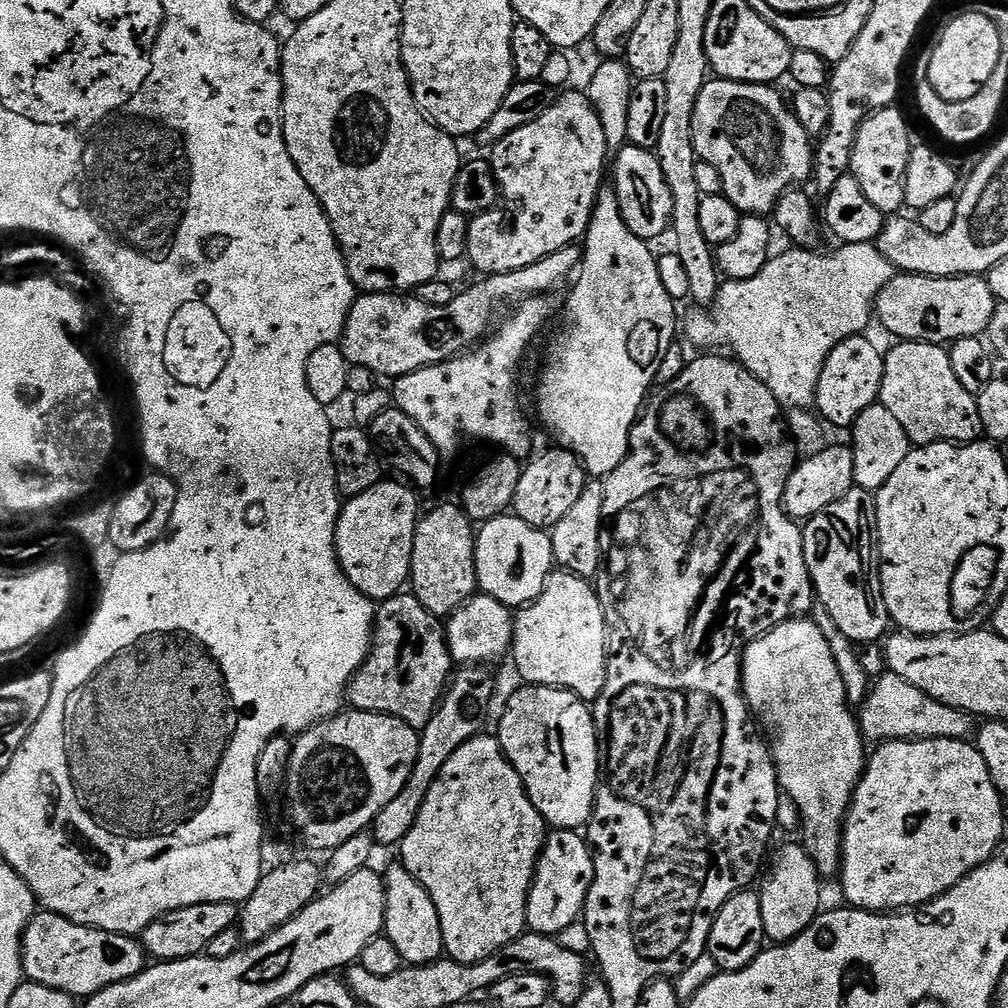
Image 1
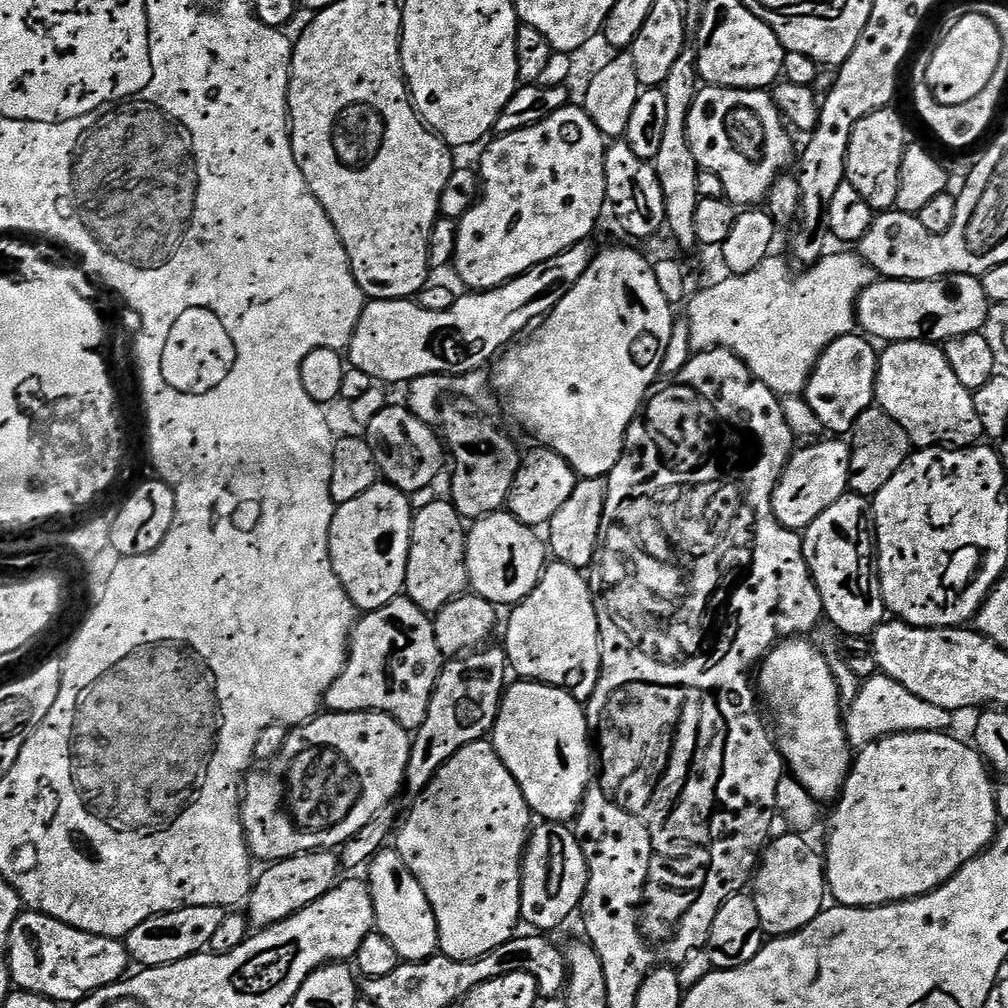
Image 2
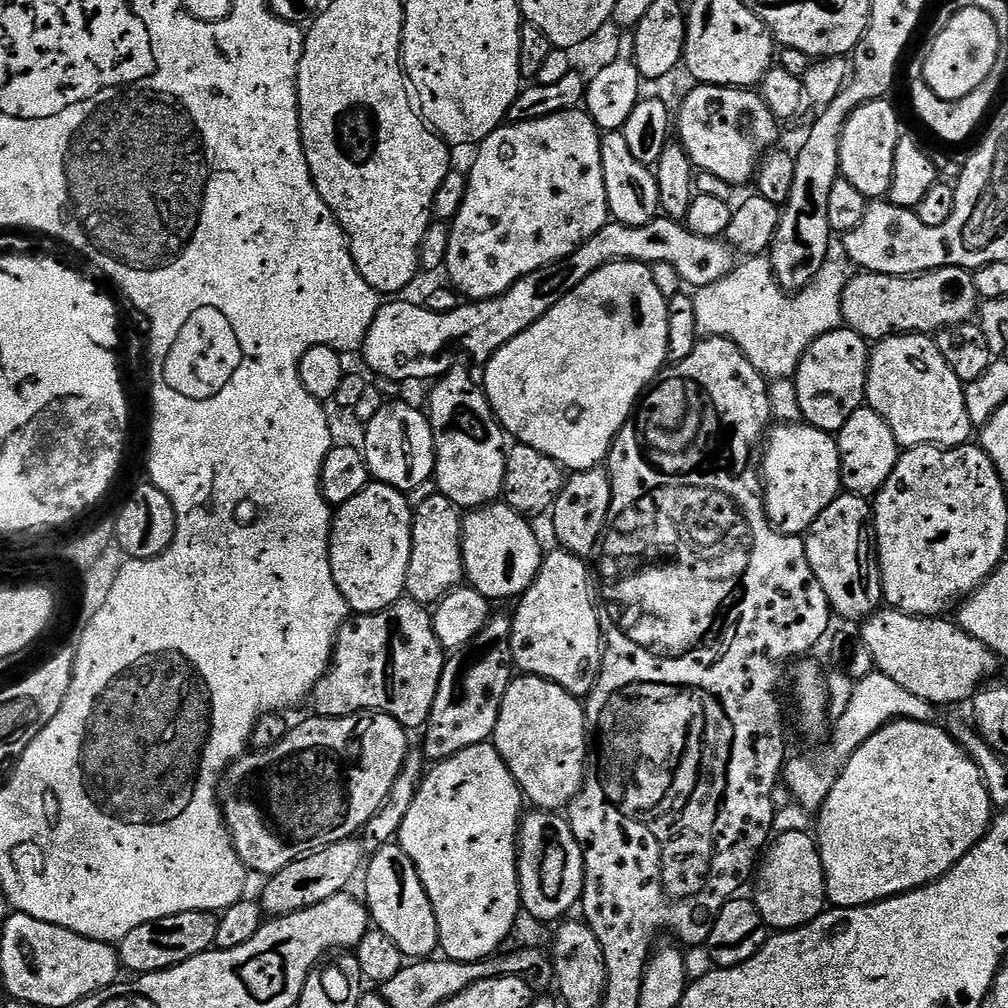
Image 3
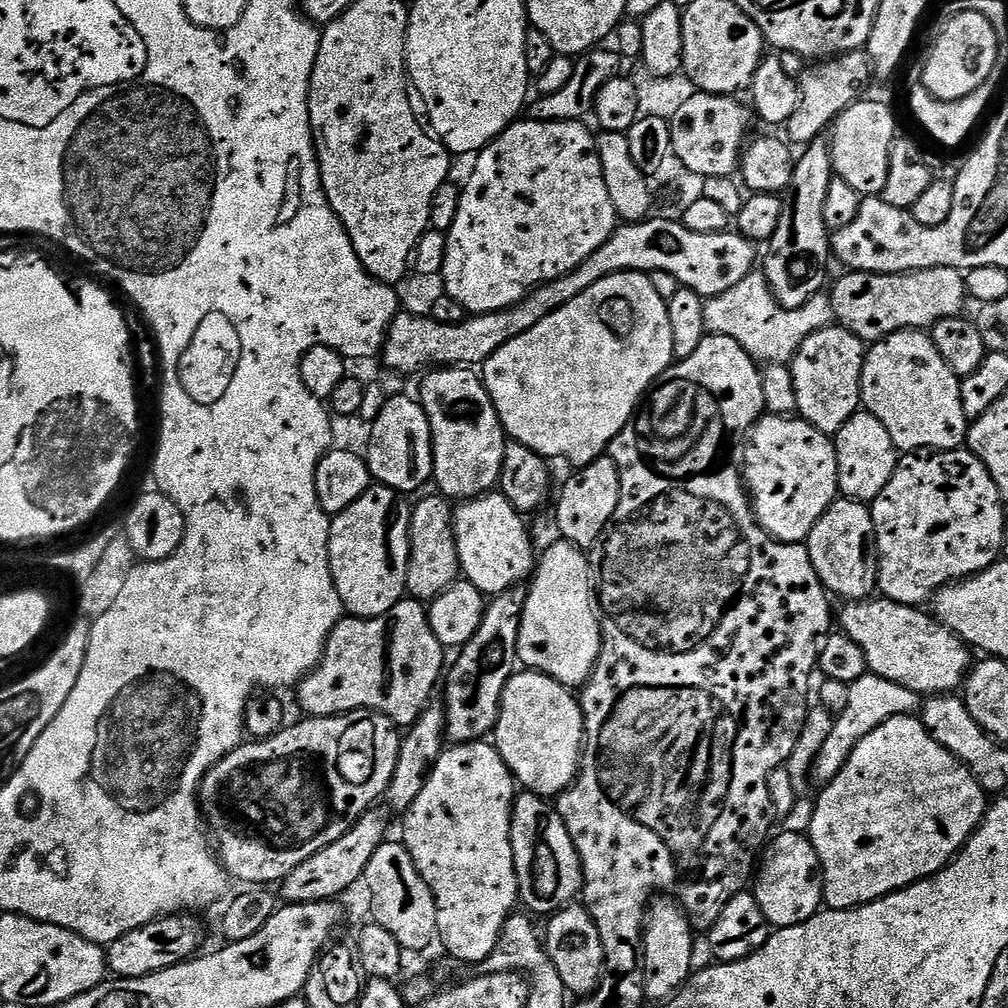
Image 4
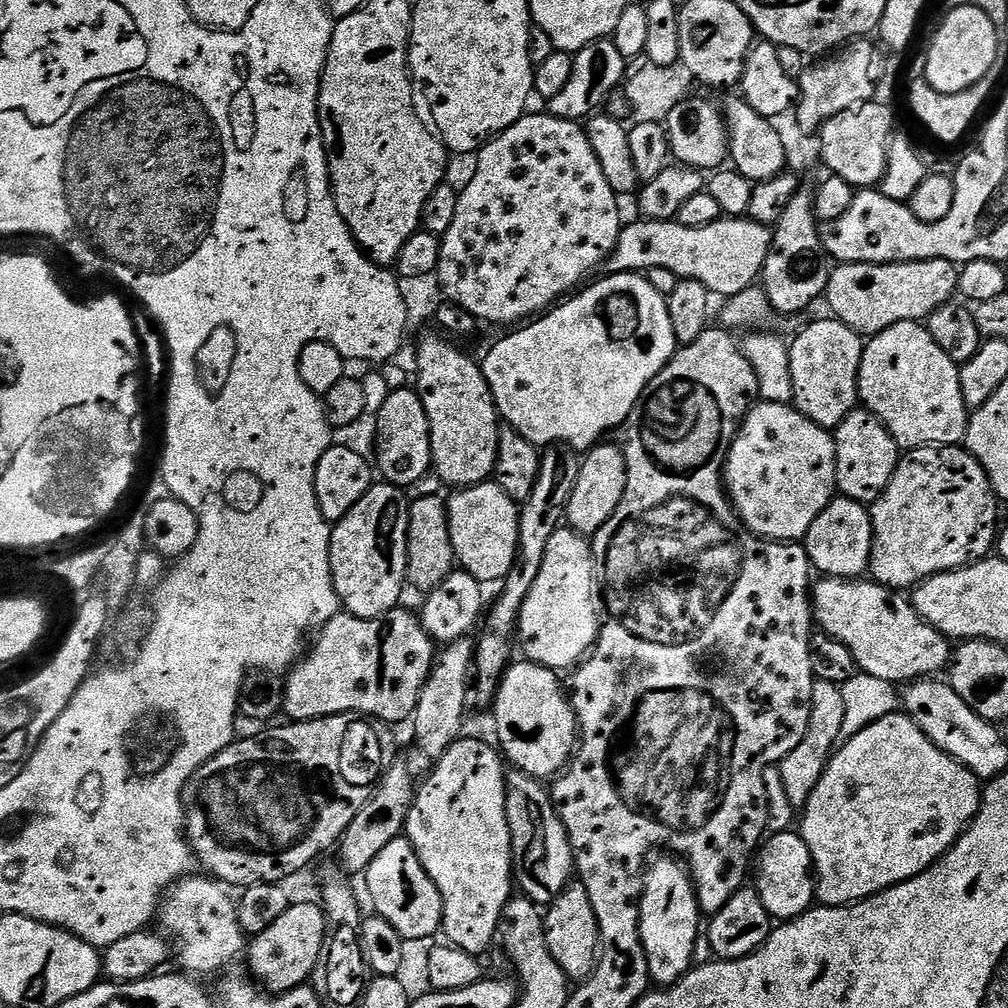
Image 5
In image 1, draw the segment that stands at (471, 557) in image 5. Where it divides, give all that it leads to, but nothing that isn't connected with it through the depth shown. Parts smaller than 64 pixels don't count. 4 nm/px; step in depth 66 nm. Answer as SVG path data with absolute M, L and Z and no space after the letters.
M514 514L483 521L476 534L476 582L479 591L519 610L542 594L554 571L552 537L547 531L522 522Z

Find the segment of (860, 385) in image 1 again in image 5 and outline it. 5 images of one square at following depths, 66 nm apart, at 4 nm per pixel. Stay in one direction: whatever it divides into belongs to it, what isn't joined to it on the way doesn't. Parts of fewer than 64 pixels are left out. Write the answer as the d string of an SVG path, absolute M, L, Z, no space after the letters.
M827 318L808 324L791 341L790 374L794 378L794 407L818 426L835 430L851 412L857 411L860 399L858 374L865 341L841 320Z

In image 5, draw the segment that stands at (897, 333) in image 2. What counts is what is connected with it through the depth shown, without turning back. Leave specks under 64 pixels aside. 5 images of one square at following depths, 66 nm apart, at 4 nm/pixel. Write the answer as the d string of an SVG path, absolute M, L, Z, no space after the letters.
M911 260L910 262L902 262L901 264L836 264L828 274L826 301L828 300L828 308L832 311L829 313L835 319L841 320L846 326L850 326L850 330L854 330L861 338L871 338L898 322L910 322L911 320L917 322L927 321L928 316L934 314L934 310L938 310L942 305L949 303L957 295L958 289L956 283L959 277L960 274L957 265L951 264L948 260Z

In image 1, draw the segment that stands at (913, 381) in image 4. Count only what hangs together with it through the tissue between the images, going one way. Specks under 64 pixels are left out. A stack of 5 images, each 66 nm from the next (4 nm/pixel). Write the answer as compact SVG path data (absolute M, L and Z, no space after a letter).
M905 340L893 345L892 349L887 349L884 357L884 377L878 400L886 406L886 410L890 410L890 414L894 414L894 418L898 418L898 423L902 430L906 430L909 441L916 446L941 442L961 445L979 441L982 429L976 397L963 388L962 382L958 382L954 366L948 357L949 349L938 344L923 344L920 340Z

